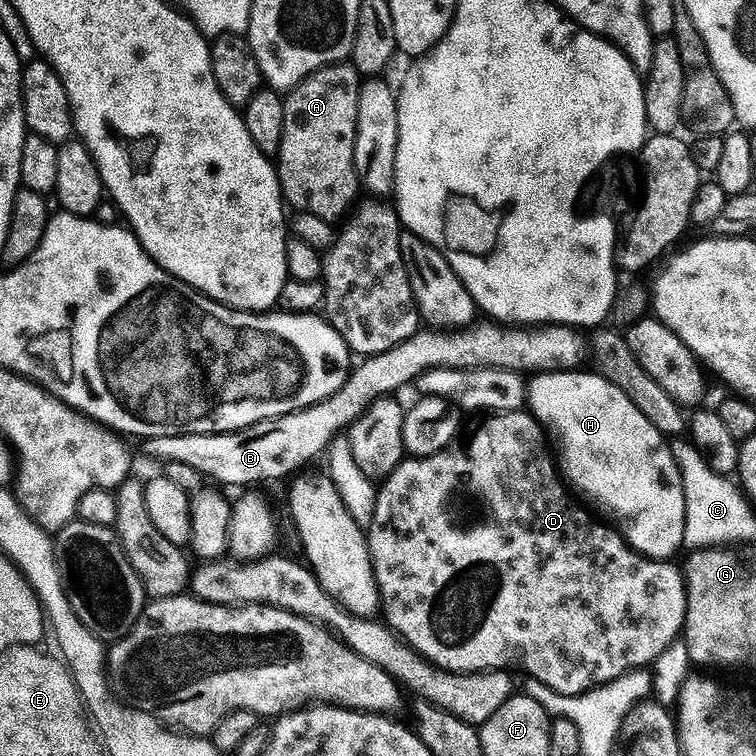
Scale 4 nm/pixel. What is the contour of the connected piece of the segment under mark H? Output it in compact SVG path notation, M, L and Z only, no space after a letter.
M588 370L541 372L527 381L526 408L550 433L563 479L586 499L604 508L606 515L616 519L615 527L636 553L649 560L671 561L672 555L684 548L686 494L680 468L669 441L649 422L646 414L618 390L618 386L599 374L591 376Z

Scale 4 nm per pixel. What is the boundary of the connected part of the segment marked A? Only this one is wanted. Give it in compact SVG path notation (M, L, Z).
M350 62L335 64L329 68L318 70L313 76L308 76L296 88L287 93L284 105L286 106L286 130L282 130L282 146L278 157L278 171L280 174L280 189L284 195L285 205L289 209L296 208L297 213L318 214L318 218L340 222L353 211L354 205L361 199L362 189L360 179L354 166L354 144L358 142L358 98L360 97L360 86L362 77L359 70Z

